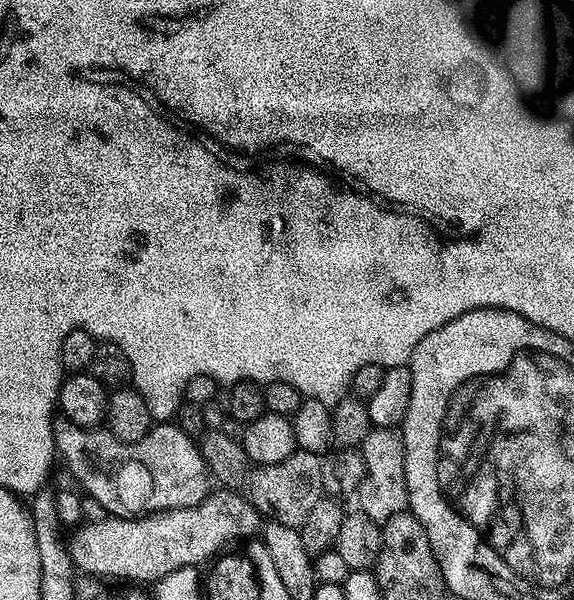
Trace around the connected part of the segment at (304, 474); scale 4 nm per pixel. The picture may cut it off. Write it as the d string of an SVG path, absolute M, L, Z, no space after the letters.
M295 449L288 460L251 469L248 474L248 500L263 519L301 528L316 502L323 498L320 464L322 458L307 450Z

